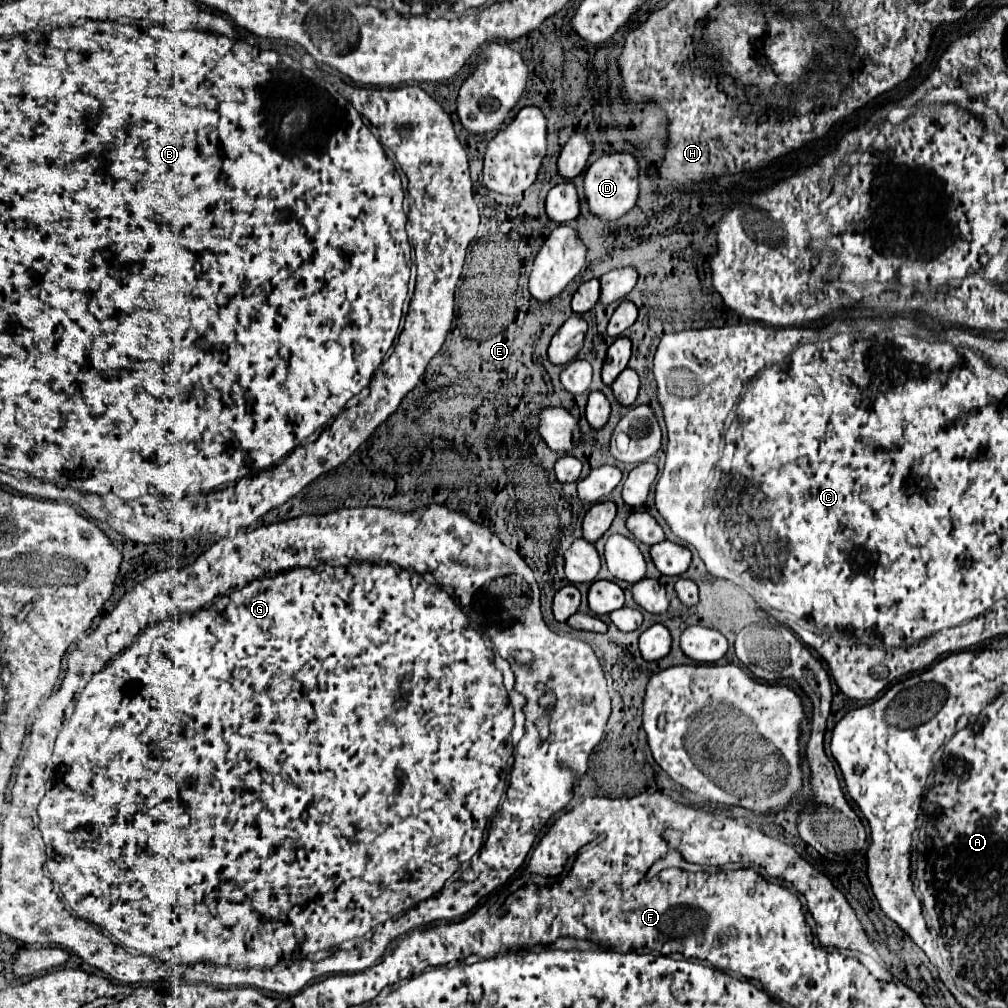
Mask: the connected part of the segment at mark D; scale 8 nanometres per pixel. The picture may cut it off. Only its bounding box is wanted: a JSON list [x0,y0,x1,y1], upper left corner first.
[585,153,639,221]

